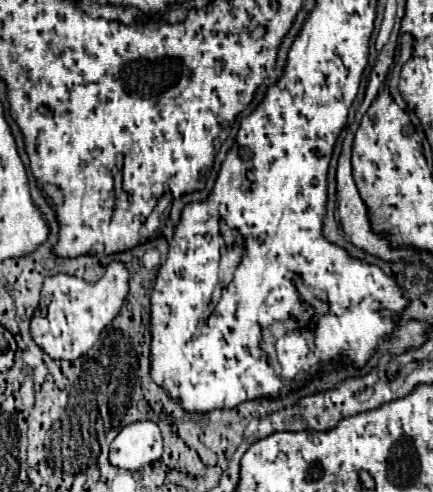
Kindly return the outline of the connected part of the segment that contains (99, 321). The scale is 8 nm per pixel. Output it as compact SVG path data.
M112 260L108 264L108 270L104 278L96 284L88 284L82 278L70 276L70 274L54 274L44 280L42 296L46 300L46 314L32 318L30 332L34 342L52 358L56 360L76 360L82 354L86 354L96 338L100 336L100 330L116 318L120 312L120 306L128 294L128 268L120 260Z

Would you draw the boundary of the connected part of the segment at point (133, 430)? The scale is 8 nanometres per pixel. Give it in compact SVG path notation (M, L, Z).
M146 420L134 422L114 438L110 444L110 464L136 472L146 464L160 460L162 436L158 424Z

